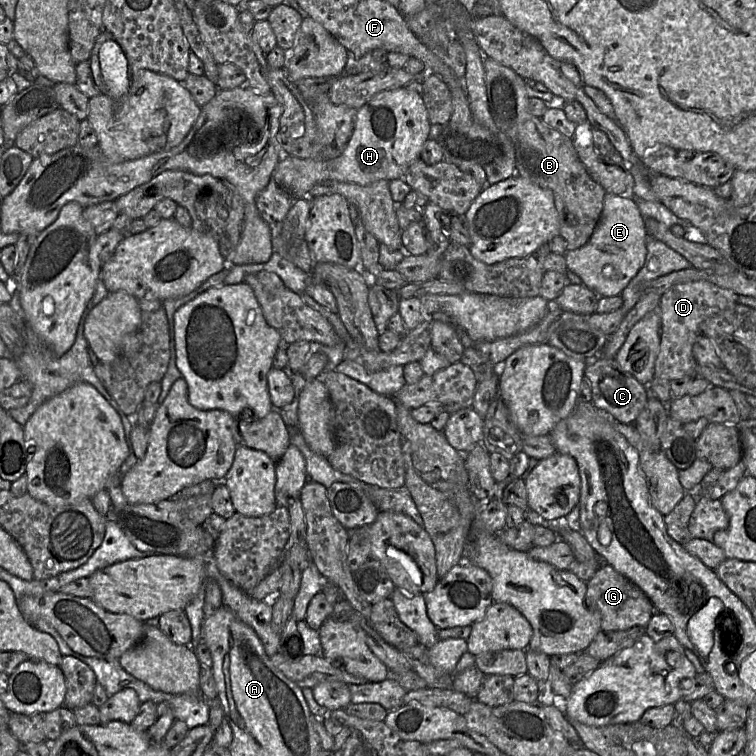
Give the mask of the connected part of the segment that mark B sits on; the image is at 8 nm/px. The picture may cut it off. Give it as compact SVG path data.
M485 56L484 72L489 111L498 133L503 133L511 143L515 175L553 192L560 221L559 236L564 238L567 251L584 246L599 222L607 192L588 174L579 159L573 139L549 127L541 118L530 113L527 82L523 77L513 69Z

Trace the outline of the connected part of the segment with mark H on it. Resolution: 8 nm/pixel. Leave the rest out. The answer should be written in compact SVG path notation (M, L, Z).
M407 87L382 91L357 110L353 134L340 156L325 160L283 155L272 178L294 199L308 196L315 185L328 181L369 185L379 180L403 179L409 166L420 158L430 127L419 93Z

